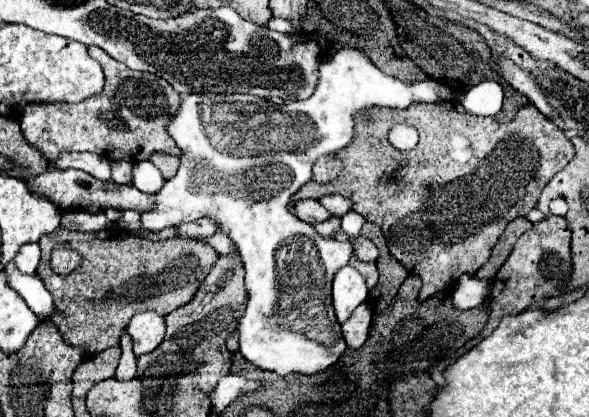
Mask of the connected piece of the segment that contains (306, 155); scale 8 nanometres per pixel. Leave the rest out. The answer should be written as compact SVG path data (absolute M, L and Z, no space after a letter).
M340 49L336 55L332 55L328 61L324 61L320 65L320 77L318 77L318 85L314 89L314 95L308 97L306 101L286 101L282 105L274 105L272 101L268 99L260 99L260 97L252 97L252 95L186 95L182 99L182 105L178 109L178 113L174 115L172 123L168 125L168 133L172 135L172 139L176 141L176 145L182 149L182 155L180 155L180 169L176 173L176 177L172 177L170 181L164 183L164 177L160 173L160 169L156 169L156 165L152 165L152 161L144 161L144 163L136 163L134 165L134 171L132 171L132 185L136 189L140 189L142 193L160 193L156 195L156 207L150 211L150 213L144 213L142 215L142 221L144 221L144 227L150 229L150 231L160 231L160 229L166 229L166 227L174 227L176 223L186 223L186 221L198 221L202 217L206 219L214 219L218 223L218 229L224 233L226 231L226 237L236 245L240 257L242 257L242 263L244 263L244 269L246 269L246 293L248 293L248 303L246 303L246 309L242 313L242 317L238 319L238 345L240 345L240 353L244 355L246 361L250 361L252 365L260 367L260 369L270 369L270 371L276 371L278 375L286 375L286 373L302 373L302 375L312 375L312 373L318 373L318 371L324 371L328 365L332 365L344 351L346 351L346 343L344 343L344 337L342 337L342 331L340 331L340 325L336 321L336 315L334 315L334 309L332 309L332 297L330 297L330 287L332 287L332 277L334 273L346 265L352 257L352 239L358 237L358 231L360 227L364 225L364 219L352 211L348 215L342 215L342 231L348 235L346 241L336 241L336 239L324 239L320 237L312 225L308 223L302 223L298 217L294 217L290 211L288 211L288 199L298 191L302 189L302 185L306 185L310 179L312 179L312 167L314 163L320 159L320 157L326 157L326 155L336 155L340 149L348 147L354 139L354 117L366 109L372 109L372 107L390 107L390 109L406 109L410 107L412 103L444 103L444 101L450 101L450 99L456 99L454 97L454 91L450 87L438 87L438 81L418 81L418 83L404 83L396 77L388 77L386 73L382 73L362 51L358 49Z

